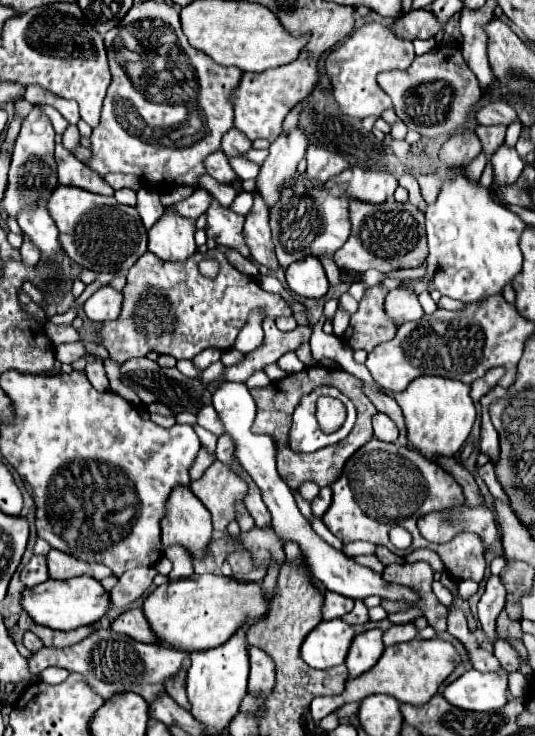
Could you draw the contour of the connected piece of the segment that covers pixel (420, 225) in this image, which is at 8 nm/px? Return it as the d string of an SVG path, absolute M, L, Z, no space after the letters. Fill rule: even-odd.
M350 199L350 223L352 233L348 241L332 257L342 271L366 273L368 269L376 269L388 273L394 269L414 269L420 267L428 255L424 213L410 201L384 201L382 205L372 205L360 199Z

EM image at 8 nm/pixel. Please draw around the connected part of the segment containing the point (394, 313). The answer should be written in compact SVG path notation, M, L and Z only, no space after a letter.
M392 289L386 295L384 309L386 309L386 315L396 325L402 325L406 321L418 321L424 315L424 309L420 307L418 297L406 289Z

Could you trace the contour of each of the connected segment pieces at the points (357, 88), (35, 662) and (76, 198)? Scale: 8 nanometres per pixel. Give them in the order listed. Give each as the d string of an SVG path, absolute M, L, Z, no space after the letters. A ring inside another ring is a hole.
M380 23L362 25L354 31L340 47L332 49L324 63L326 75L332 85L332 95L340 107L340 111L352 119L366 119L366 117L380 117L386 109L392 109L390 97L378 87L376 77L382 71L404 71L410 67L414 59L414 47L410 41L398 39L390 35L390 29Z
M98 629L94 635L86 637L84 641L80 641L76 645L70 645L70 647L62 647L62 649L60 647L42 647L40 651L32 653L32 657L28 659L28 669L32 675L40 675L46 667L62 667L70 673L82 673L86 677L86 683L90 685L90 689L96 695L100 695L102 699L110 699L112 695L132 691L132 693L142 695L150 703L150 699L154 699L154 695L158 695L158 691L164 691L162 683L170 675L176 675L178 669L186 663L186 659L188 659L188 653L184 653L184 651L180 653L178 649L164 647L164 645L144 645L144 643L130 639L128 635L118 635L112 629Z
M58 185L48 199L48 211L60 231L62 247L68 257L84 269L96 273L128 271L146 251L148 239L136 207L120 205L114 197L94 195L78 187Z

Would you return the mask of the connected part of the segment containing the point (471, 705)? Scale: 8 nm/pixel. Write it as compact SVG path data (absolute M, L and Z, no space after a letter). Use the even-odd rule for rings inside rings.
M470 669L444 689L444 697L452 705L468 711L492 711L506 705L506 689L506 675Z

